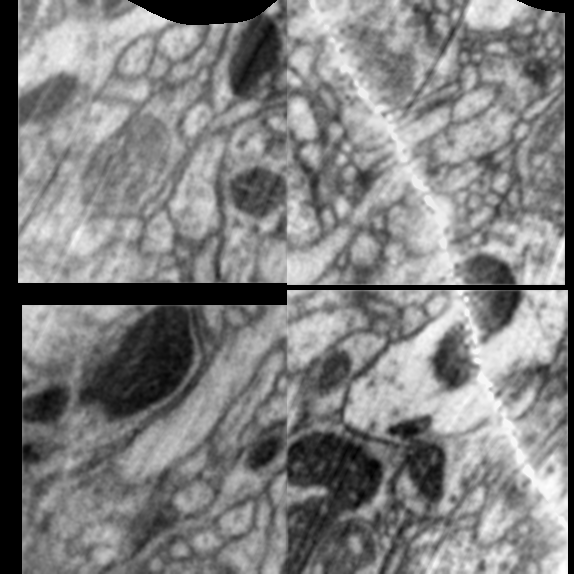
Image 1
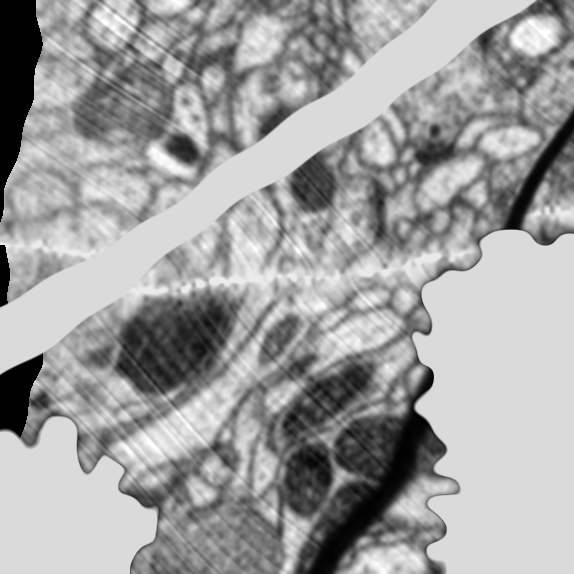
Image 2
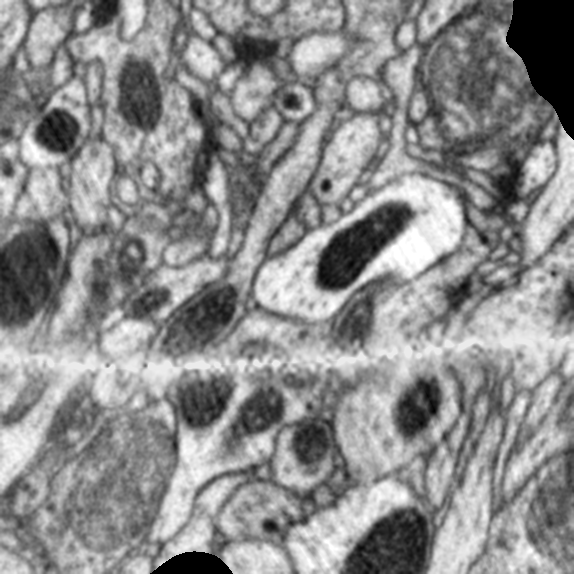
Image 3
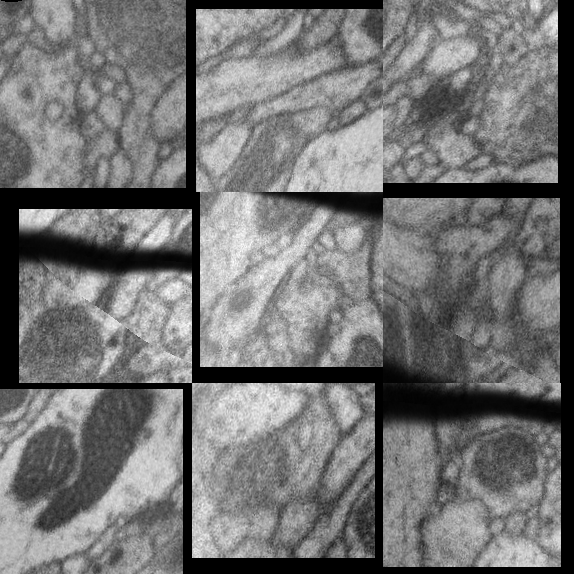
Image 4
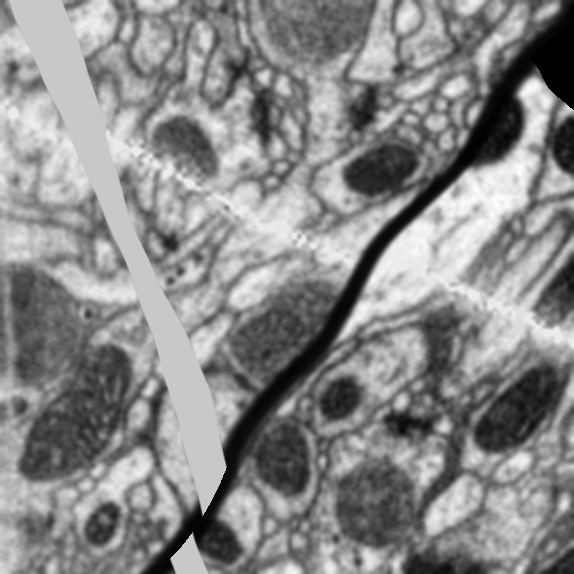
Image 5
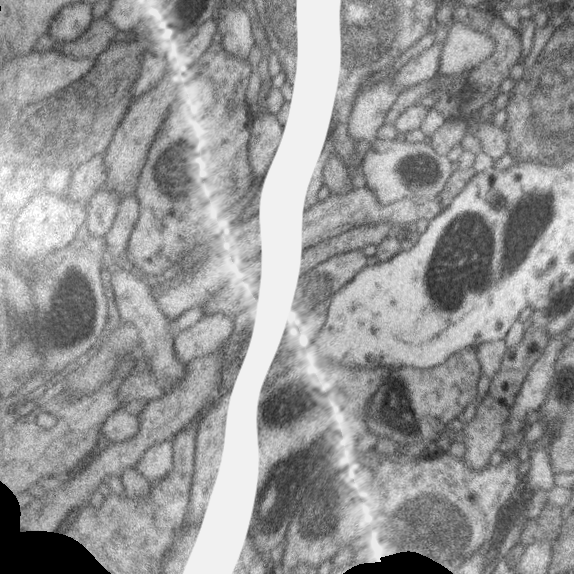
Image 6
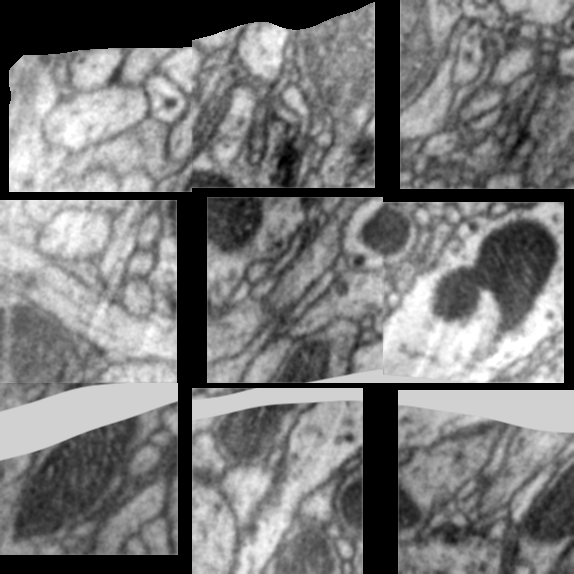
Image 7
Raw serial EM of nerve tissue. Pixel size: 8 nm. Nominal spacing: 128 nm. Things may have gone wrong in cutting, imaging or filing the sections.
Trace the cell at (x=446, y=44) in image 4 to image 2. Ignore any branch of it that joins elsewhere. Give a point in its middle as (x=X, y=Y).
(x=505, y=144)

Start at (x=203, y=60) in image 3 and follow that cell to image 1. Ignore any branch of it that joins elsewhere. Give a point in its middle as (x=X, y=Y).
(x=298, y=114)

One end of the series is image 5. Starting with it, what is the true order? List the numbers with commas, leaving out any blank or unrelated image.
5, 7, 4, 6, 1, 2, 3

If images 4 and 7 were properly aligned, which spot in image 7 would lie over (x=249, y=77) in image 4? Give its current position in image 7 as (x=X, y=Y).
(x=269, y=305)

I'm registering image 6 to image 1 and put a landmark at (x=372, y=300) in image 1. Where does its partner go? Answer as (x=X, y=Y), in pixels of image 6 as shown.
(x=351, y=224)

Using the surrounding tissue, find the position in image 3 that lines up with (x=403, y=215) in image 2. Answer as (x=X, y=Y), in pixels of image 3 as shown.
(x=230, y=127)

